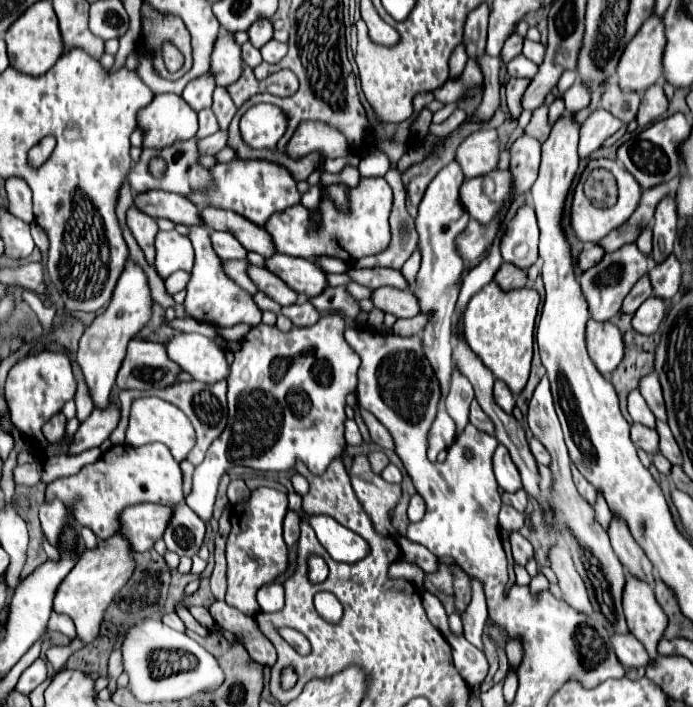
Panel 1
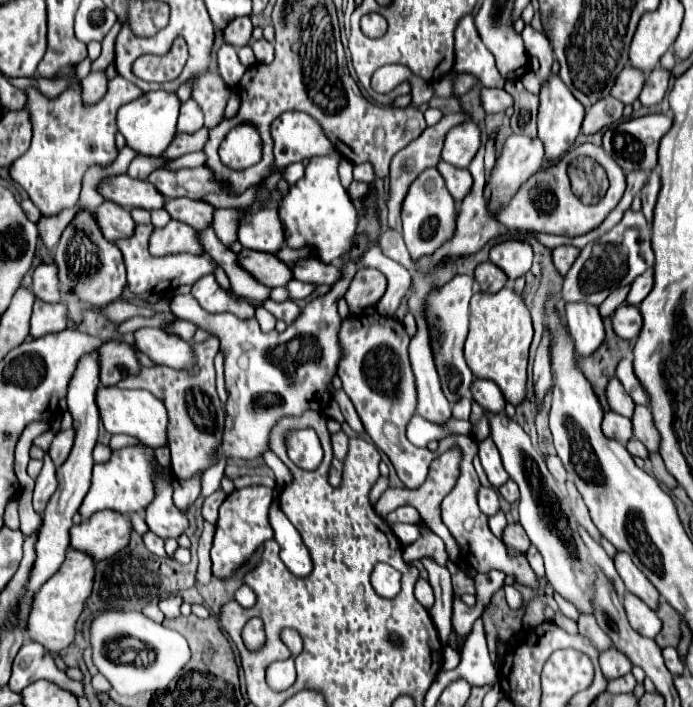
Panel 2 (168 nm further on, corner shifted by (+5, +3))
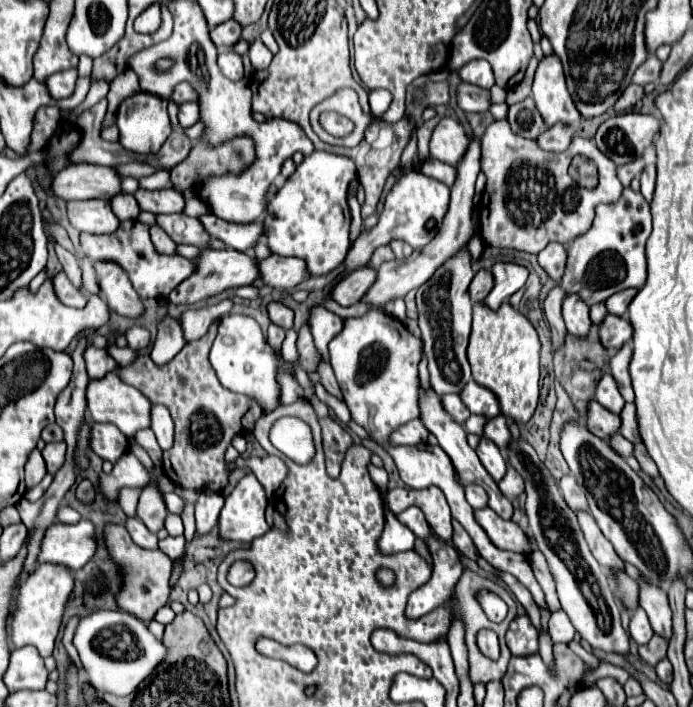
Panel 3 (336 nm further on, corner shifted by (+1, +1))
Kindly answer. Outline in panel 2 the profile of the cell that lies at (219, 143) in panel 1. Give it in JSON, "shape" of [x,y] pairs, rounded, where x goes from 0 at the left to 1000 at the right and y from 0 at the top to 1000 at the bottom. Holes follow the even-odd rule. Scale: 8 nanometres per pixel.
{"shape":[[[289,181],[280,190],[254,190],[254,195],[248,198],[248,204],[237,215],[237,221],[240,223],[260,223],[260,221],[266,221],[271,215],[291,212],[297,198],[300,198],[300,181]]]}

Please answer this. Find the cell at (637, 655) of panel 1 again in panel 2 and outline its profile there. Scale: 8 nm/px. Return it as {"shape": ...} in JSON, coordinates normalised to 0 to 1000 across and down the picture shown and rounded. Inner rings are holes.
{"shape":[[[877,917],[877,922],[866,925],[866,942],[877,962],[900,956],[912,948],[912,936],[906,934],[906,928],[900,928],[900,922],[895,922],[889,917]]]}

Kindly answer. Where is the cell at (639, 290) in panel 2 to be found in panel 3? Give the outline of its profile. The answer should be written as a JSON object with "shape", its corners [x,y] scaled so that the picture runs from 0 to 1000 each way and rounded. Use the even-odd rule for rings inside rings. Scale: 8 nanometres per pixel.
{"shape":[[[906,407],[906,410],[895,410],[889,416],[883,416],[883,421],[874,424],[874,436],[877,436],[877,444],[886,444],[886,447],[900,447],[900,441],[906,438],[906,430],[909,424],[918,419],[918,407]]]}

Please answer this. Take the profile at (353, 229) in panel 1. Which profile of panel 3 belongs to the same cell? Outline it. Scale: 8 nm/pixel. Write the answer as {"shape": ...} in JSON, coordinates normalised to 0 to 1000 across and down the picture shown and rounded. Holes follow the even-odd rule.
{"shape":[[[294,303],[286,308],[300,325],[303,337],[320,339],[329,351],[343,356],[361,356],[369,345],[369,339],[381,331],[378,317],[335,317],[312,308],[309,303]]]}

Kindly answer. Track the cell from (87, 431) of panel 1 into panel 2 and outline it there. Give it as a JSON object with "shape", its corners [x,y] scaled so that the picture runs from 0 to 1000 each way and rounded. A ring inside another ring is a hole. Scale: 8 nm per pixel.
{"shape":[[[104,605],[95,608],[95,611],[84,611],[84,614],[81,614],[81,620],[78,620],[78,625],[75,625],[72,636],[69,636],[69,642],[75,645],[75,651],[78,651],[81,659],[89,659],[89,656],[95,653],[98,642],[101,642],[101,636],[104,636],[104,622],[107,622],[107,617],[110,617],[110,611],[104,611]]]}

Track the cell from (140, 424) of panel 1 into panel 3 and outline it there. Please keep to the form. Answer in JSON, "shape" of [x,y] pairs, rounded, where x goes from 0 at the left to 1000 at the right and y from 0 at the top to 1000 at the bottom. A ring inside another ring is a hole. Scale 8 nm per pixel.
{"shape":[[[159,526],[153,529],[153,535],[133,537],[124,552],[124,566],[127,566],[127,580],[133,594],[167,600],[173,611],[182,614],[185,620],[190,620],[199,608],[216,603],[216,574],[219,574],[216,566],[208,557],[202,557],[202,552],[196,552],[193,546],[176,540],[170,526]]]}

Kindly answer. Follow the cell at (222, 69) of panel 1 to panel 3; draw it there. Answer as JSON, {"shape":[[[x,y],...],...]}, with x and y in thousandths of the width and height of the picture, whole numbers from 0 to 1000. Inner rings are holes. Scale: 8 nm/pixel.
{"shape":[[[320,71],[315,76],[315,93],[329,113],[349,113],[349,107],[352,107],[349,82],[338,71]]]}

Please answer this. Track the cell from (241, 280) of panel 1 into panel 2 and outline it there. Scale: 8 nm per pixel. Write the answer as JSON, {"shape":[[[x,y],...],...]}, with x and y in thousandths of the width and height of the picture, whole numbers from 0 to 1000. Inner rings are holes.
{"shape":[[[199,317],[196,328],[190,337],[182,339],[170,339],[167,348],[176,354],[179,359],[179,371],[182,371],[182,382],[185,382],[185,405],[190,410],[190,416],[205,419],[205,416],[240,416],[254,410],[260,402],[280,402],[289,390],[294,388],[306,388],[312,382],[312,371],[306,368],[306,362],[280,362],[280,359],[248,359],[248,362],[219,362],[214,356],[214,334],[219,331],[222,320],[219,317]]]}

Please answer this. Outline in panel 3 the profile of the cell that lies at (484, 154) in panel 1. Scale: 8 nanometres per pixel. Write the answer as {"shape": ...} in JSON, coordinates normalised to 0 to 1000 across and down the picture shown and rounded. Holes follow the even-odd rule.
{"shape":[[[638,167],[620,195],[620,221],[655,235],[658,229],[667,226],[675,201],[678,195],[661,170]]]}

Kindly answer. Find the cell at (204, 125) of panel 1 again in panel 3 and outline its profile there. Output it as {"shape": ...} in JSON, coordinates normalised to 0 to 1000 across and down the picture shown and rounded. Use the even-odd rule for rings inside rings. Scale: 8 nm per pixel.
{"shape":[[[266,144],[257,156],[257,170],[263,181],[271,181],[286,173],[286,147],[283,144]]]}

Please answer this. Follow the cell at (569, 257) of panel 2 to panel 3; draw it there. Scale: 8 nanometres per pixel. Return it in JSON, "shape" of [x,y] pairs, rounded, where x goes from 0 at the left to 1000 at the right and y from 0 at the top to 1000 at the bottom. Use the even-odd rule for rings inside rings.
{"shape":[[[794,342],[782,356],[776,356],[776,373],[788,382],[788,388],[808,399],[817,376],[817,351],[811,345]]]}

